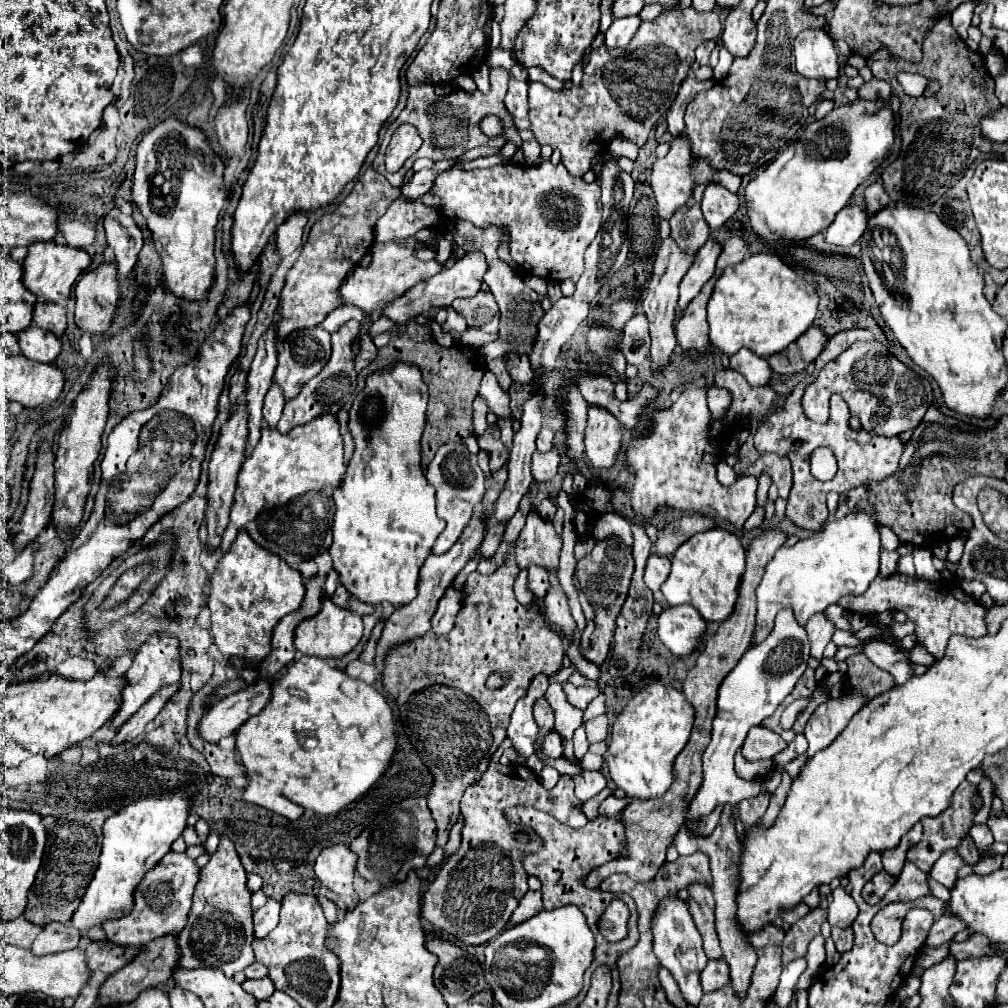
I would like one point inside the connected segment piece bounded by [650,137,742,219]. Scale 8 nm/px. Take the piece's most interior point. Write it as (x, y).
(673, 177)

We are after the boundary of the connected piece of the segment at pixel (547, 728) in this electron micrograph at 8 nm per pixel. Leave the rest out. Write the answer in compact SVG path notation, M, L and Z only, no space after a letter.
M544 697L534 703L534 719L536 719L536 725L538 725L538 729L540 729L540 737L536 737L536 745L534 745L534 749L536 749L536 753L538 753L538 751L542 751L540 743L544 741L544 735L548 735L548 733L552 731L552 727L554 727L554 711L552 711L552 707L546 703Z

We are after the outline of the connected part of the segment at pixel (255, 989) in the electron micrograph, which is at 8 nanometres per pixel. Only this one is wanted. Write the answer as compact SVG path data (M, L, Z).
M264 977L264 979L246 979L244 983L242 983L242 987L244 987L244 991L246 993L250 993L252 997L256 997L256 1001L262 1001L262 999L268 999L272 993L274 993L274 983L272 983L272 979L268 979L268 977Z

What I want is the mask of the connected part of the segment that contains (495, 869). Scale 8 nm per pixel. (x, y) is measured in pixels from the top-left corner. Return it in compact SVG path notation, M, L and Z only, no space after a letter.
M490 761L482 779L468 787L460 799L464 815L462 845L440 869L422 907L424 919L466 945L482 945L502 933L508 927L508 919L518 901L528 891L528 875L522 867L522 857L528 847L518 847L514 839L514 833L518 831L516 825L508 825L502 817L502 807L514 805L544 809L570 827L582 827L588 823L582 813L582 803L574 795L570 776L561 775L558 785L552 791L546 791L540 779L526 765L500 765Z

